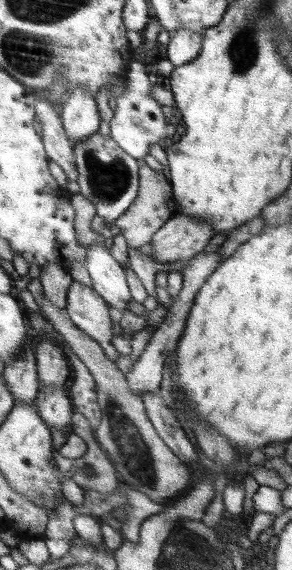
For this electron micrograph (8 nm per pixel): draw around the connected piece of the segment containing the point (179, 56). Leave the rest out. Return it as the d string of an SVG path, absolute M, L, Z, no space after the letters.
M180 28L171 35L167 45L167 59L174 66L180 66L200 54L203 33L194 30Z

